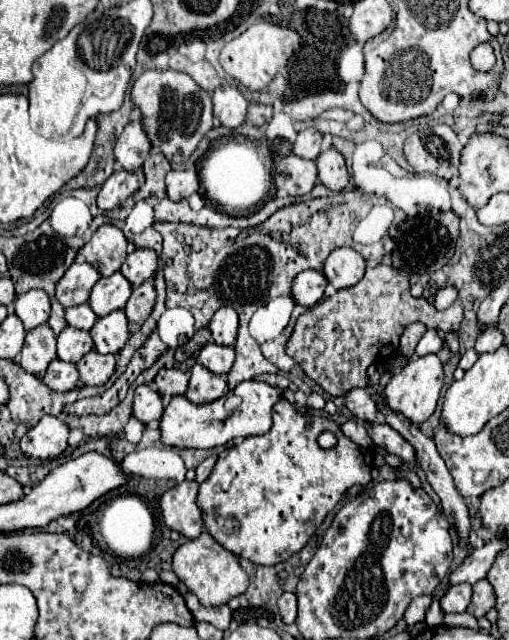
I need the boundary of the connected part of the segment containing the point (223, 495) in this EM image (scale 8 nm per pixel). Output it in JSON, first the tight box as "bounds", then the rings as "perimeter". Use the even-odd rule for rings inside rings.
{"bounds":[198,399,374,565],"perimeter":[[[280,399],[272,409],[274,425],[268,433],[246,437],[238,447],[232,447],[226,455],[216,461],[212,475],[200,483],[198,507],[202,509],[206,531],[228,551],[244,557],[258,565],[276,565],[286,561],[290,555],[298,553],[314,531],[322,525],[324,517],[338,505],[344,491],[356,483],[368,485],[372,481],[370,469],[374,465],[374,455],[344,437],[340,425],[322,417],[300,415],[286,399]],[[324,431],[336,433],[336,447],[322,449],[318,445],[318,435]]]}

